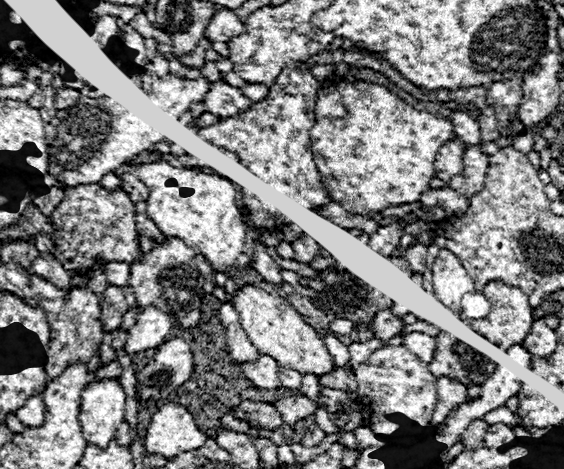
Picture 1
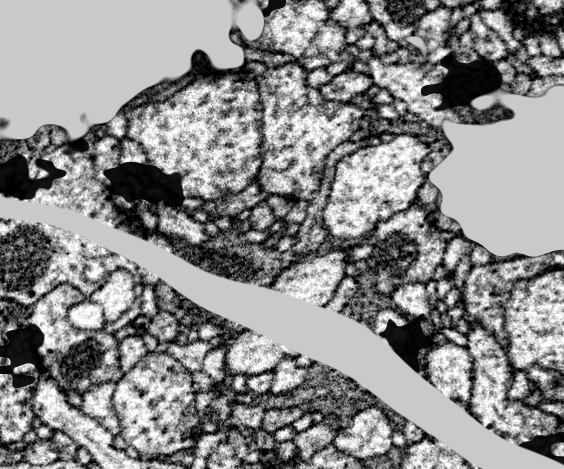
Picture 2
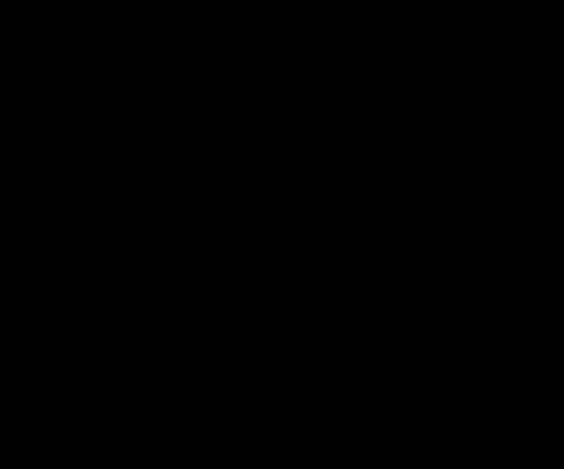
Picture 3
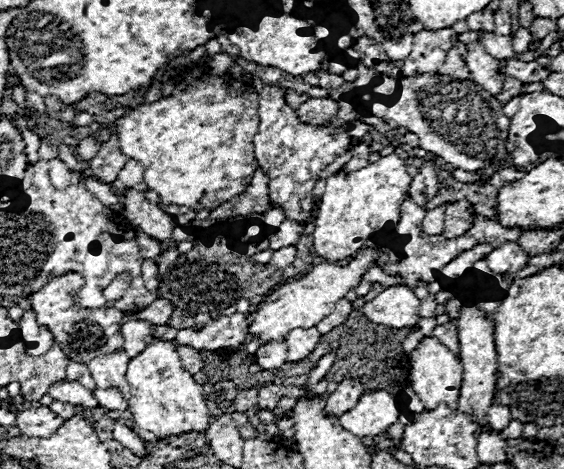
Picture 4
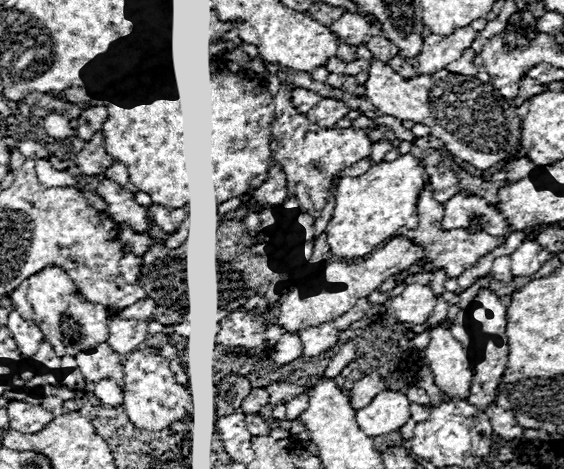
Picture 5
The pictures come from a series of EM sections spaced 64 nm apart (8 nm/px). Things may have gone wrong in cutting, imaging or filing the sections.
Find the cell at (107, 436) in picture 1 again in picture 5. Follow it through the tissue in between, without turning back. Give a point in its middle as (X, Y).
(449, 368)

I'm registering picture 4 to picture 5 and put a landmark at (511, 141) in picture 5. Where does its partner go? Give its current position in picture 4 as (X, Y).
(494, 141)

